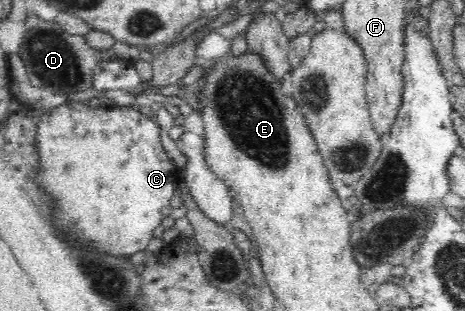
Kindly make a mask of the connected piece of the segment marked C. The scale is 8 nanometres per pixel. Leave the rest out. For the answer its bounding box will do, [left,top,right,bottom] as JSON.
[36,101,180,257]

